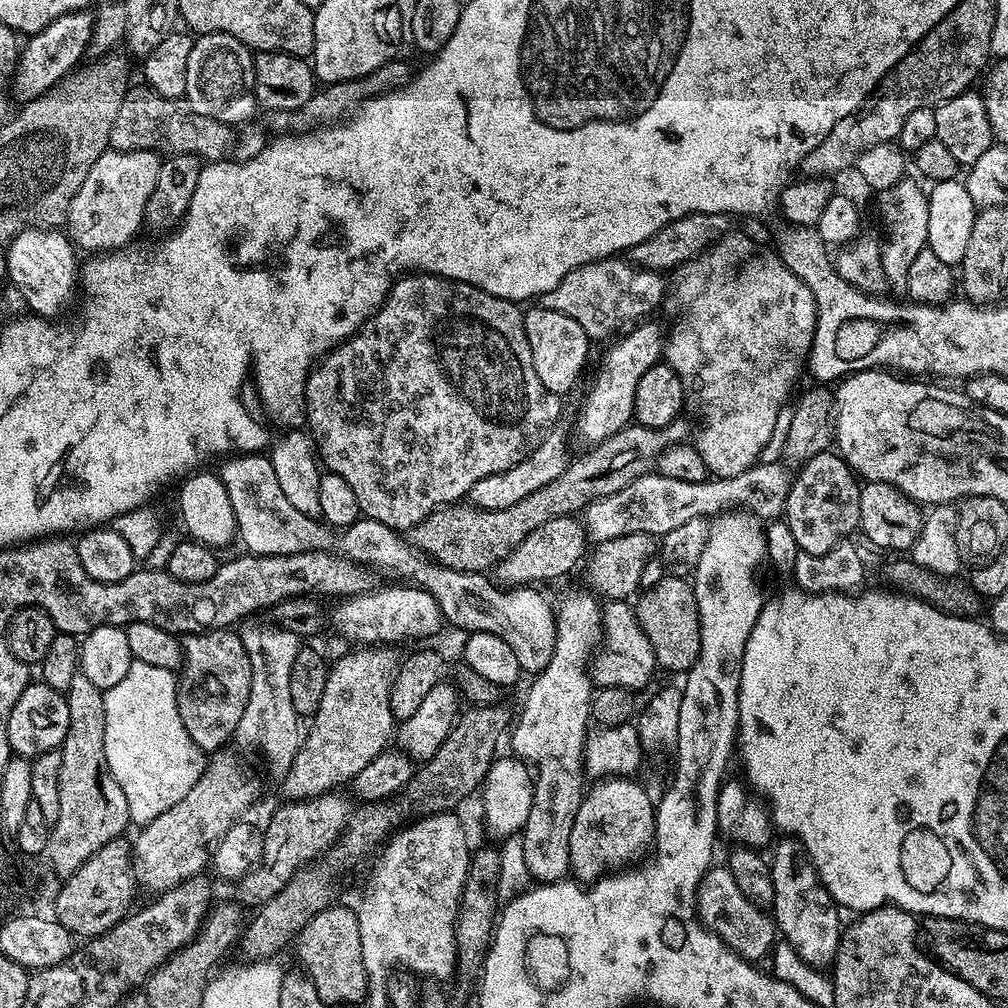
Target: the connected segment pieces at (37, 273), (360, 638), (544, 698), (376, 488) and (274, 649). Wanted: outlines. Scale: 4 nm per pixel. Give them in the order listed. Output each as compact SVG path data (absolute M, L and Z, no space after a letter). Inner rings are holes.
M27 228L8 241L6 251L8 280L25 292L22 300L27 311L45 318L55 317L55 312L71 298L72 288L74 292L78 284L78 252L71 239L60 230Z
M380 586L380 587L377 587L375 592L368 592L364 596L349 596L343 602L337 603L340 605L337 606L336 614L333 616L333 618L331 615L331 618L330 618L331 623L332 623L332 620L334 623L336 623L337 630L341 632L339 633L339 635L343 637L345 641L350 642L350 640L357 640L357 642L360 643L357 645L360 645L360 646L376 646L372 644L380 644L380 643L400 644L403 642L403 640L424 640L427 638L427 636L438 635L440 632L440 627L442 626L445 627L445 624L446 624L444 616L440 612L440 607L438 606L438 602L433 598L432 595L430 595L430 593L424 591L424 589L419 586L406 586L406 587L410 587L410 588L384 588L384 586Z
M588 596L568 600L561 608L559 606L555 613L557 644L553 657L544 672L531 681L533 684L528 688L524 709L518 712L518 719L510 732L512 748L516 751L513 753L535 768L532 805L522 829L522 847L525 850L526 869L531 879L540 884L554 884L569 875L568 839L570 830L574 830L578 806L586 795L586 737L590 732L588 724L594 691L586 671L586 661L590 656L588 647L597 643L602 632L601 605L596 605L597 601Z
M404 274L393 283L384 305L364 323L363 328L333 348L309 372L304 387L303 407L306 409L306 420L308 416L306 428L312 437L319 463L327 471L338 474L338 478L342 478L354 490L360 511L367 519L382 522L387 528L394 528L404 534L426 519L429 512L463 501L474 482L482 482L482 478L490 478L490 474L518 466L518 462L525 460L545 436L557 427L560 403L561 397L546 390L538 378L538 370L534 370L534 358L530 358L530 342L526 342L524 312L519 303L486 294L457 280L427 274Z
M249 618L238 628L242 646L246 646L246 654L250 658L252 677L250 698L246 702L246 710L242 710L242 722L238 722L236 736L261 748L268 756L287 761L299 750L302 739L302 724L294 710L294 702L290 702L290 666L294 666L294 658L298 658L302 640L275 622L255 624L254 621Z

